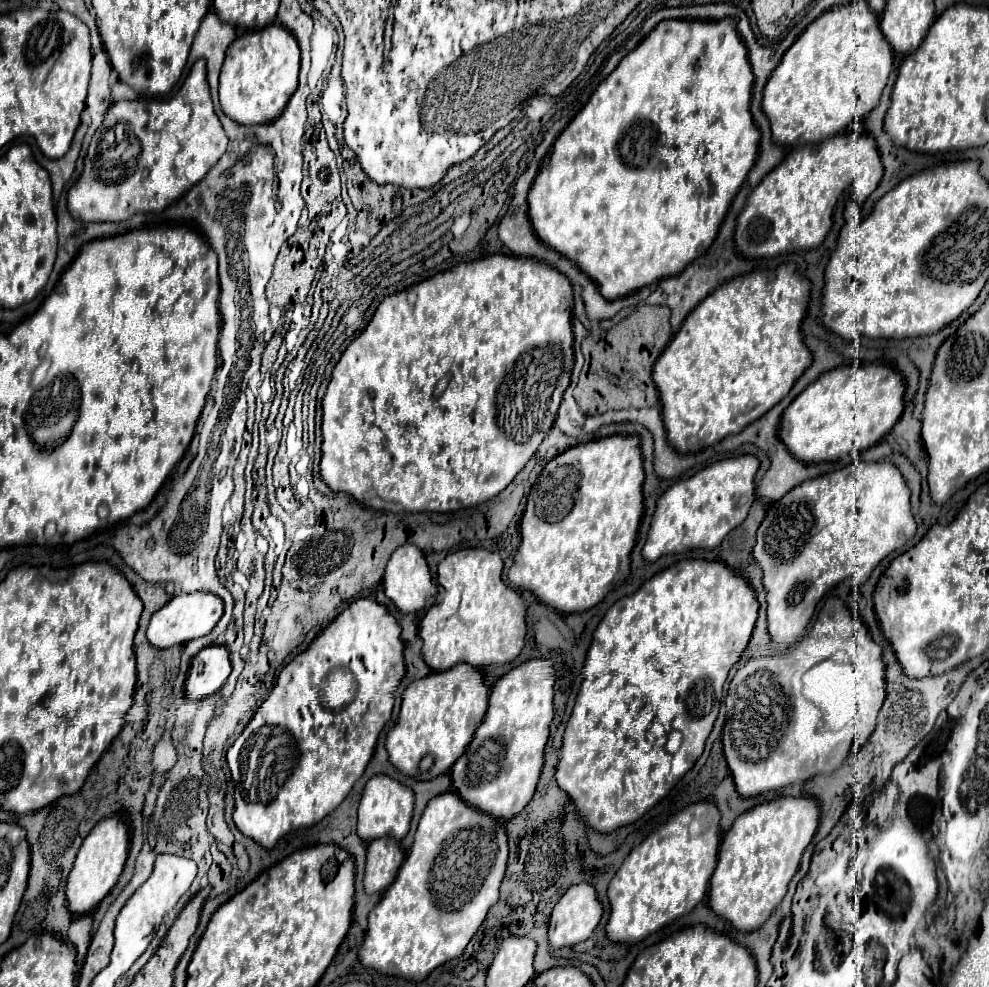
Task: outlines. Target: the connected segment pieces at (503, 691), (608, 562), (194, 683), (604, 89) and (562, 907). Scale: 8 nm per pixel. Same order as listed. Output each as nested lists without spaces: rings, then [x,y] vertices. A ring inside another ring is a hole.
[[[544,658],[528,660],[512,668],[494,684],[486,718],[450,772],[454,788],[464,802],[502,820],[524,810],[534,796],[544,766],[544,746],[554,716],[552,698],[554,666]]]
[[[608,436],[568,448],[552,458],[528,494],[528,506],[520,522],[520,548],[508,580],[536,594],[536,598],[560,612],[588,612],[630,576],[630,552],[636,544],[644,512],[644,468],[638,436]]]
[[[208,646],[200,650],[190,666],[190,674],[186,680],[186,696],[200,700],[216,694],[230,676],[230,672],[232,662],[224,646]]]
[[[734,16],[722,20],[660,22],[626,58],[622,58],[616,70],[598,86],[598,90],[590,96],[588,104],[578,112],[578,116],[566,126],[566,130],[552,144],[550,158],[546,166],[542,166],[542,170],[538,172],[534,186],[528,194],[530,222],[538,238],[552,250],[560,252],[562,256],[578,264],[578,268],[598,284],[602,298],[608,302],[622,298],[630,292],[636,292],[648,284],[660,282],[662,278],[680,274],[692,260],[696,260],[710,248],[724,220],[724,214],[728,212],[738,188],[742,186],[742,182],[746,180],[748,172],[756,162],[760,130],[750,114],[752,82],[754,82],[754,74],[748,62],[748,50],[736,30]]]
[[[582,882],[572,886],[554,906],[548,922],[548,940],[552,948],[574,946],[592,936],[602,918],[602,904],[594,886]]]

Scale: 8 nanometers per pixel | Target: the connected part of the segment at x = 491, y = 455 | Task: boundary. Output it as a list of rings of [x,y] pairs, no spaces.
[[[490,254],[468,264],[458,264],[442,274],[414,284],[404,292],[384,298],[364,332],[350,342],[340,362],[332,370],[332,378],[322,402],[322,480],[334,492],[346,492],[360,504],[382,512],[456,512],[498,496],[526,466],[554,426],[574,368],[572,306],[572,286],[562,272],[534,258],[516,258],[504,254]]]

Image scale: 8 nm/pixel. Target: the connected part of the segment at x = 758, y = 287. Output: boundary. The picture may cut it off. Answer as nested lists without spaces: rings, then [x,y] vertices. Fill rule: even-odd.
[[[782,264],[778,266],[776,270],[754,270],[746,276],[736,276],[728,282],[724,282],[722,286],[718,286],[710,296],[706,296],[690,314],[688,318],[684,320],[680,332],[672,338],[672,342],[666,346],[666,350],[662,352],[662,356],[658,358],[656,366],[654,366],[654,382],[660,390],[660,402],[662,402],[662,418],[664,418],[664,426],[668,430],[668,444],[682,452],[682,454],[688,454],[688,452],[700,452],[702,448],[730,436],[730,434],[738,434],[742,432],[748,424],[756,422],[758,418],[762,418],[770,408],[774,408],[788,392],[790,388],[794,386],[796,378],[800,378],[800,374],[804,374],[804,370],[812,364],[812,352],[808,350],[804,338],[802,338],[802,332],[800,332],[800,324],[806,316],[806,310],[808,310],[808,302],[810,302],[810,280],[804,278],[802,274],[798,274],[796,270],[796,264]]]

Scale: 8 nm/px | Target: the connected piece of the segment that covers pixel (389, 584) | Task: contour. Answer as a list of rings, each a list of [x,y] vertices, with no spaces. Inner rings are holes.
[[[404,544],[400,546],[388,560],[388,566],[386,566],[386,574],[384,574],[384,592],[386,596],[402,610],[402,612],[420,612],[424,608],[430,608],[434,602],[436,602],[436,594],[438,594],[438,588],[434,586],[432,582],[432,576],[430,576],[430,570],[428,570],[428,562],[422,554],[422,550],[418,550],[416,546],[412,544]]]

